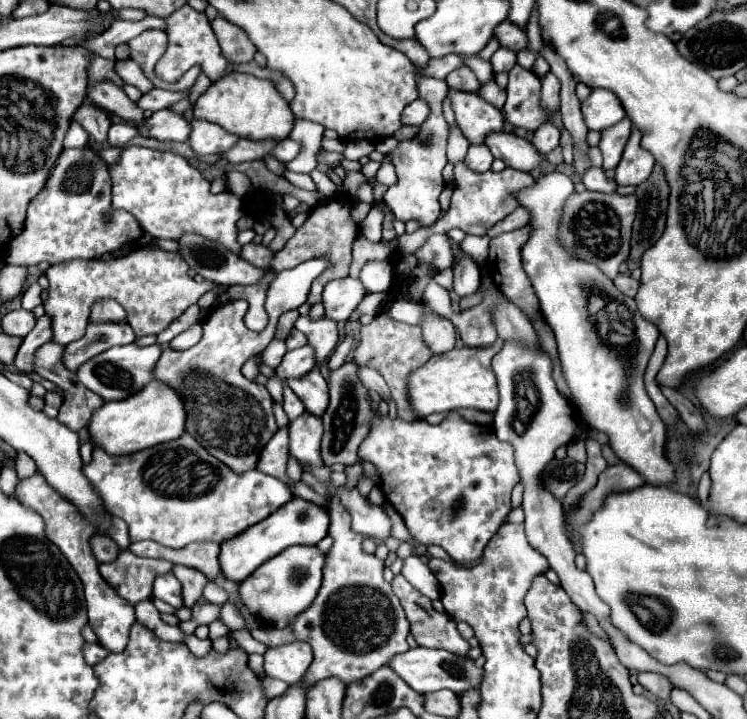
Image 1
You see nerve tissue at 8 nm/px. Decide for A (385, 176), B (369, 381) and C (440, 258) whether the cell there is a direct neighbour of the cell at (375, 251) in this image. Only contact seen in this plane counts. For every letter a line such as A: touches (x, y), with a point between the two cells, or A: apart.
A: apart
B: apart
C: apart

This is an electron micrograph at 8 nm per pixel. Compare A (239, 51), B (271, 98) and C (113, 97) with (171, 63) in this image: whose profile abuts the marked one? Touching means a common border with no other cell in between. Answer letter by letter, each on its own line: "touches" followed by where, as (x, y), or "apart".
A: touches (221, 48)
B: touches (258, 78)
C: apart

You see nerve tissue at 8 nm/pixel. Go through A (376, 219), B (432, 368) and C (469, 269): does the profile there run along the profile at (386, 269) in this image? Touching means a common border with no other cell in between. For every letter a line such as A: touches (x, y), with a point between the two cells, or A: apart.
A: apart
B: apart
C: apart

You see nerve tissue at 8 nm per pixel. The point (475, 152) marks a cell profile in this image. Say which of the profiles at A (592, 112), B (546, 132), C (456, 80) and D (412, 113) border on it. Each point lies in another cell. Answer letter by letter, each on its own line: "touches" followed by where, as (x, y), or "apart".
A: apart
B: apart
C: apart
D: apart

